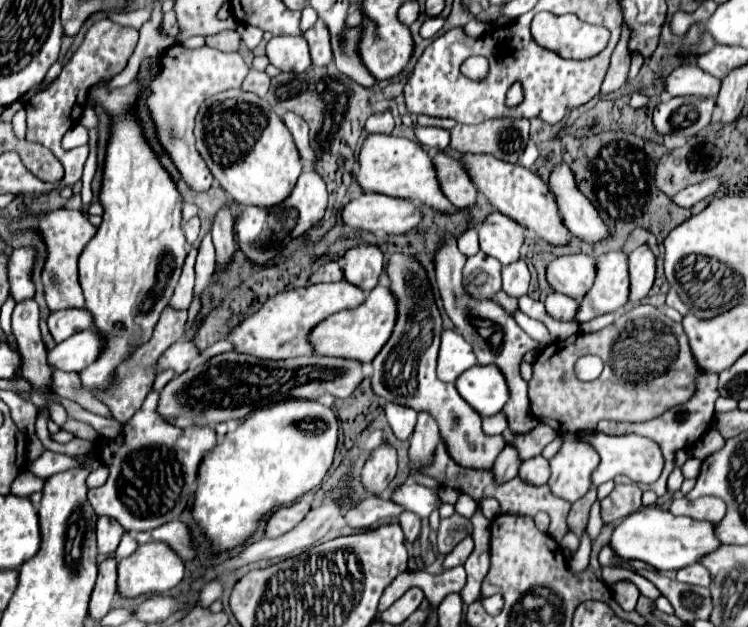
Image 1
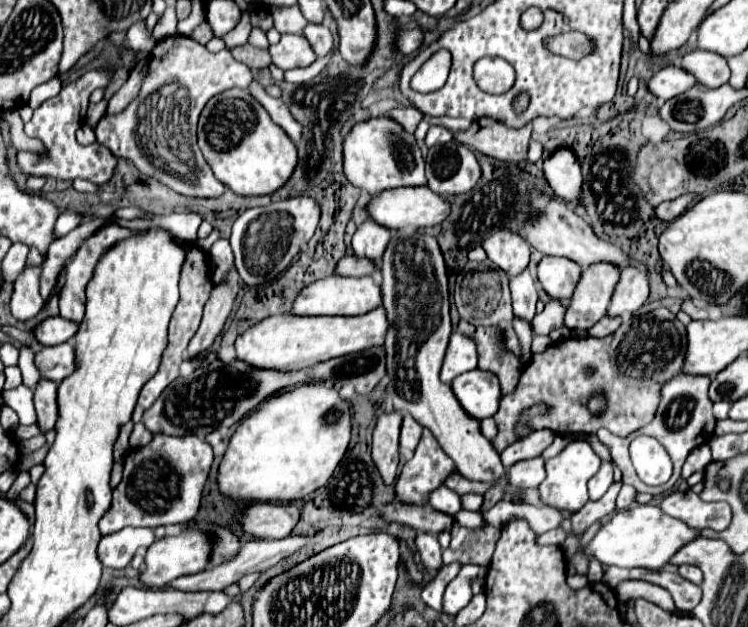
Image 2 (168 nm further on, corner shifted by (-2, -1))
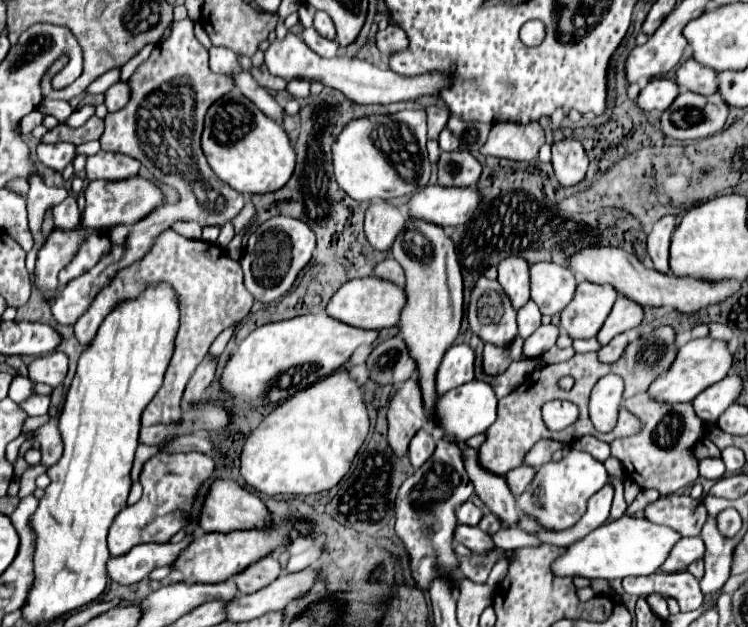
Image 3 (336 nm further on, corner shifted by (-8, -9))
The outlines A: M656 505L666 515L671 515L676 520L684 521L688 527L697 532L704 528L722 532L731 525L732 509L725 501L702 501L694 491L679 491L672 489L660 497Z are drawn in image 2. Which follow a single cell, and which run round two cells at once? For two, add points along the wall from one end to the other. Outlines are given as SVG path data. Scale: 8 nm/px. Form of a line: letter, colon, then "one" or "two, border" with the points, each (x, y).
A: one

